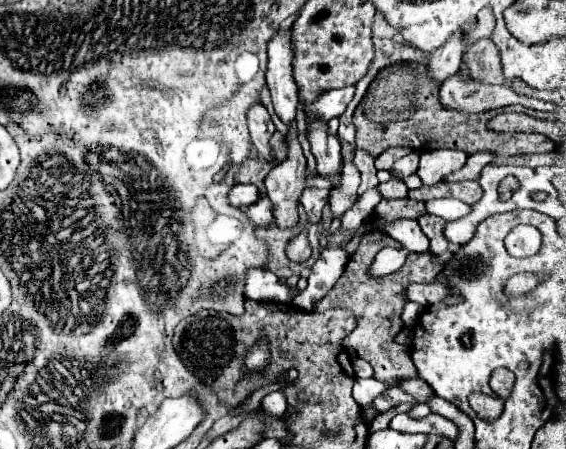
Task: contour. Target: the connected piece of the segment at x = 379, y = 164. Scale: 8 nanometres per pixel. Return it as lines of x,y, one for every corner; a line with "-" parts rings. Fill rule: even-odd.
404,147
404,149
388,149
384,151
380,157
376,157
376,169
392,169
392,165
402,159
404,155
408,155
412,149

